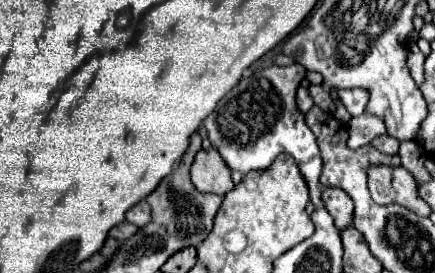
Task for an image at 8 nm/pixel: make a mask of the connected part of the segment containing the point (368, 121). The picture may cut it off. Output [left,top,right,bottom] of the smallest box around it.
[346,111,386,149]

